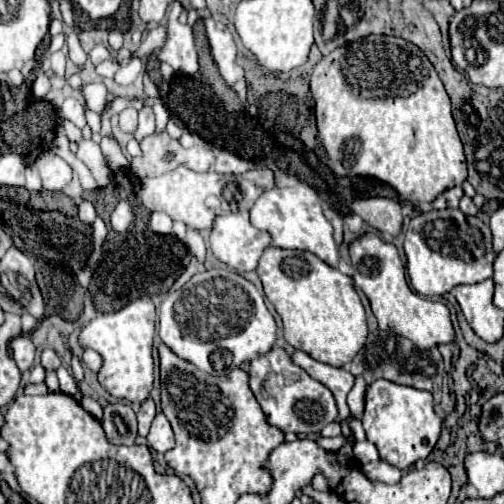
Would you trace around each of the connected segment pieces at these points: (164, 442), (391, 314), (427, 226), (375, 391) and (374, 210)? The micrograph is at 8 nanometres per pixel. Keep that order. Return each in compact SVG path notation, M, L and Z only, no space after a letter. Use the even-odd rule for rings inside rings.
M158 413L154 417L146 441L148 441L148 447L154 449L154 451L158 451L158 453L166 453L166 451L170 451L174 447L172 427L170 427L168 419L162 413Z
M366 233L350 245L350 257L354 269L354 283L368 297L372 313L378 319L378 327L410 339L420 349L430 349L434 345L454 341L454 327L448 307L440 301L420 297L408 287L404 277L404 265L400 261L398 249L392 243L384 243L378 235Z
M460 209L428 211L412 217L406 231L404 253L408 259L406 271L410 283L426 297L438 297L456 285L480 283L492 277L492 263L496 257L488 225L476 217L464 215Z
M386 379L374 381L366 391L366 407L362 415L366 437L378 447L380 459L398 469L408 469L430 455L440 437L440 423L440 417L434 413L432 393L428 391L396 385Z
M356 199L352 203L352 213L362 217L370 227L378 229L380 233L390 233L392 237L396 237L402 229L402 209L400 203L394 199Z

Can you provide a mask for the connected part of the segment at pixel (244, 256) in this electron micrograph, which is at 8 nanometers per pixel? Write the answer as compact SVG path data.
M248 211L228 213L214 219L210 233L212 253L238 273L254 271L270 235L248 221Z

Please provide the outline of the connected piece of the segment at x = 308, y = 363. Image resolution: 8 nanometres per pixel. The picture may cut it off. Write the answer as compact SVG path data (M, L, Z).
M296 351L292 355L292 361L296 365L300 365L310 377L314 377L316 381L320 381L322 385L326 385L332 391L332 395L336 397L336 403L338 403L338 411L340 411L338 423L342 427L342 433L348 435L350 433L350 425L348 425L350 409L348 409L348 403L346 403L346 395L354 385L354 375L350 371L342 369L342 367L332 367L332 365L320 363L304 351Z

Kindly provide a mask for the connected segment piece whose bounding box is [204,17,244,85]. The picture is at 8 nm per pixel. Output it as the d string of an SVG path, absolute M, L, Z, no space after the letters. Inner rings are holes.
M206 17L204 25L206 25L206 35L208 35L208 41L210 41L214 61L220 69L222 79L228 85L234 85L236 81L244 79L242 67L236 65L236 43L234 43L228 27L220 21L214 21L212 17Z

